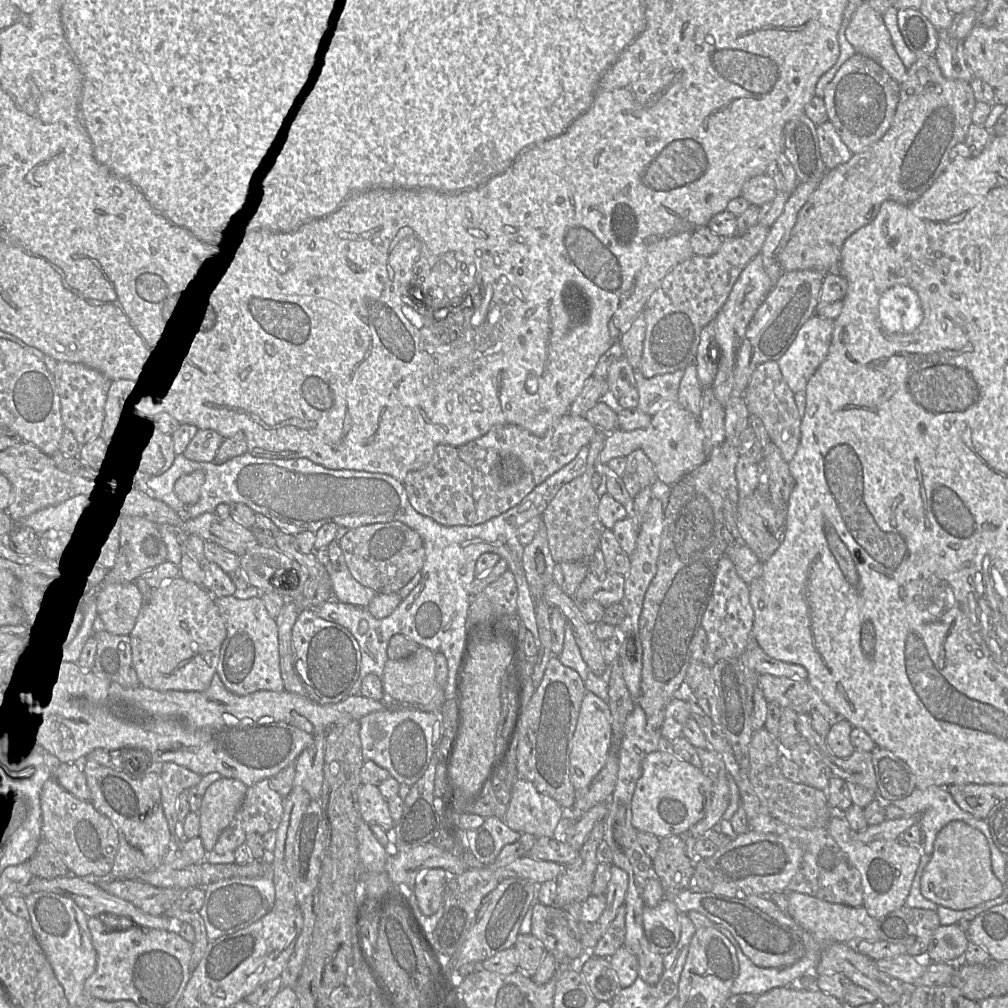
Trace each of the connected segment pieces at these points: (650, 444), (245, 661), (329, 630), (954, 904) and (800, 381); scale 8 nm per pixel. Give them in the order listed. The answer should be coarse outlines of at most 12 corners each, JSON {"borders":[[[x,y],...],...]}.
{"borders":[[[676,402],[647,428],[606,433],[599,462],[642,450],[672,486],[707,460],[699,419]],[[214,598],[230,692],[285,690],[276,619],[262,599]],[[301,610],[293,665],[307,696],[350,696],[361,666],[351,632]],[[938,833],[923,896],[964,910],[1001,895],[986,836]],[[814,314],[777,360],[794,393],[827,357],[834,320]]]}

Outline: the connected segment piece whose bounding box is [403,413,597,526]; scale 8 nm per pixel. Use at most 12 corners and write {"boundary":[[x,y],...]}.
{"boundary":[[498,425],[435,446],[403,482],[420,514],[484,523],[571,462],[597,429]]}

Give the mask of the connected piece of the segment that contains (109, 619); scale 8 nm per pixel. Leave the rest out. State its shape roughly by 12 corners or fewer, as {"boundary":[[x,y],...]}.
{"boundary":[[133,582],[103,588],[96,610],[109,634],[129,636],[143,604]]}

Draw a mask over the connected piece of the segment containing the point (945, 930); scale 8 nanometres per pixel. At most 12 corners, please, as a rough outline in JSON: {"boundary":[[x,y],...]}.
{"boundary":[[958,923],[940,925],[927,953],[933,963],[963,957],[968,934]]}

